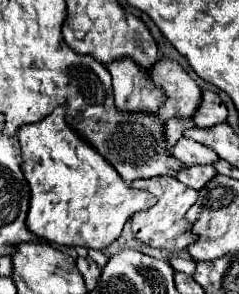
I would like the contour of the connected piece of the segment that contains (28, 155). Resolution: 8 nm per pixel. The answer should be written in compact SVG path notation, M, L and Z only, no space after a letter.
M58 107L38 123L18 131L22 145L22 171L30 185L30 209L26 227L32 235L64 247L106 249L112 245L124 223L138 211L156 203L148 191L134 191L74 129L64 121L64 107Z

